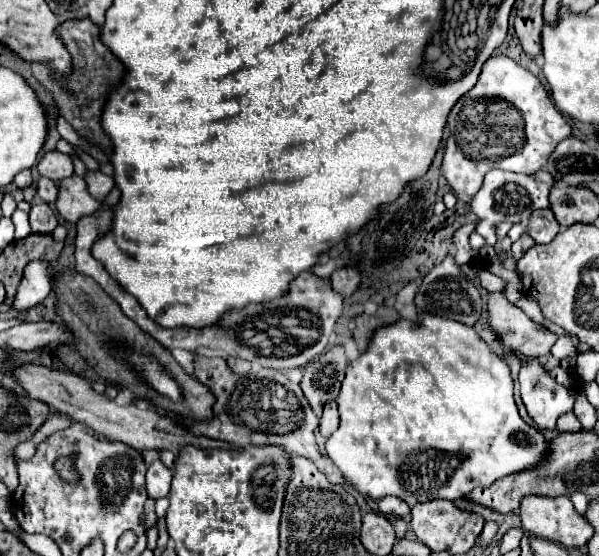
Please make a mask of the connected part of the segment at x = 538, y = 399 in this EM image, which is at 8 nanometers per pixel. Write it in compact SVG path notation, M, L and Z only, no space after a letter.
M531 359L525 367L521 367L519 385L523 405L541 431L555 429L557 417L573 409L573 389L555 383L537 359Z

